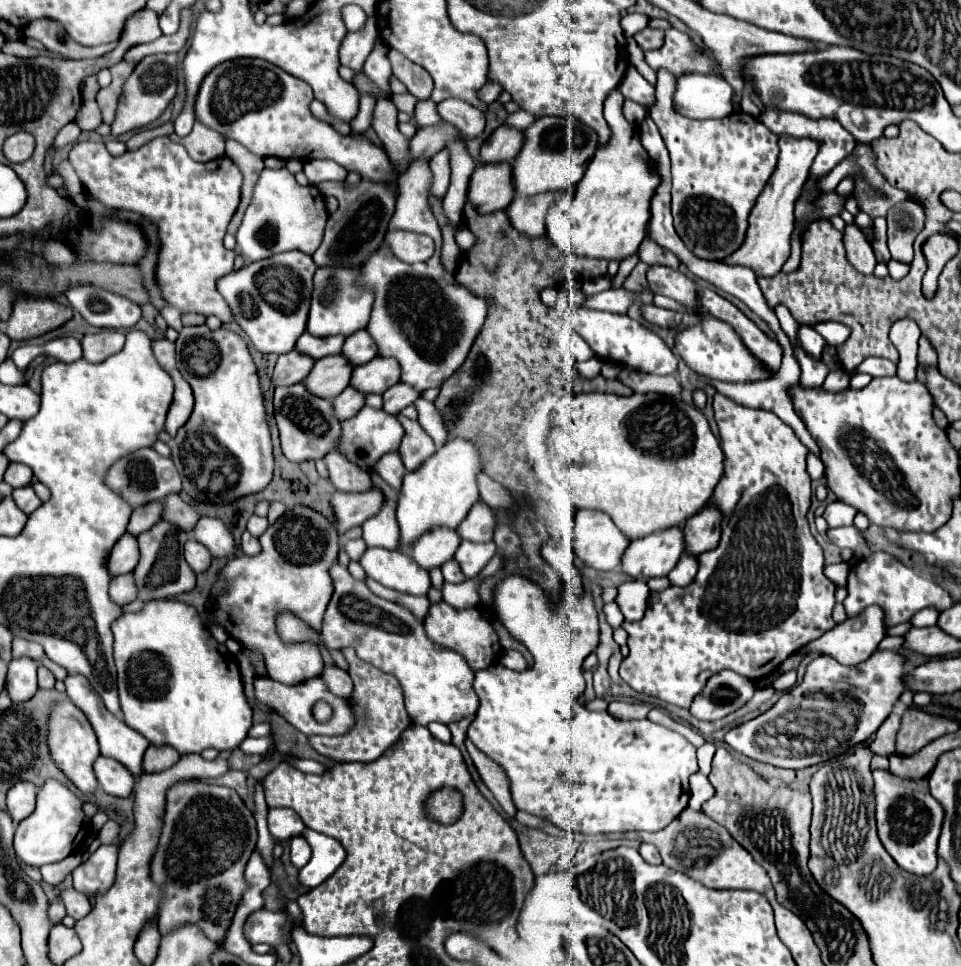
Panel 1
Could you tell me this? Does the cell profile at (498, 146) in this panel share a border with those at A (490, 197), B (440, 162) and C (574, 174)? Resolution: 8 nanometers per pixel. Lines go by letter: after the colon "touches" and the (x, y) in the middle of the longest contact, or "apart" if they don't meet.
A: touches (495, 163)
B: apart
C: touches (520, 147)

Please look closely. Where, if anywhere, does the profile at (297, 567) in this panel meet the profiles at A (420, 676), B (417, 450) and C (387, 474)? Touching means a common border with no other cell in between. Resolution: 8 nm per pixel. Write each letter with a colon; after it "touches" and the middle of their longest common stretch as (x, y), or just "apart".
A: touches (331, 595)
B: apart
C: apart

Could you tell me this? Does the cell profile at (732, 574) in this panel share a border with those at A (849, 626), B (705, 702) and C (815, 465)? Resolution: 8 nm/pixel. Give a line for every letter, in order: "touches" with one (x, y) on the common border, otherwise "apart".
A: touches (822, 634)
B: touches (715, 674)
C: touches (806, 466)

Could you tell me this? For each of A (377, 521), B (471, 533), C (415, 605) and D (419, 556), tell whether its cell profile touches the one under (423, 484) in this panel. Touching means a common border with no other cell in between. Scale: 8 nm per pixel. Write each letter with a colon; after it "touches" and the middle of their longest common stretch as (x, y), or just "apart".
A: touches (397, 521)
B: touches (466, 514)
C: apart
D: touches (427, 532)

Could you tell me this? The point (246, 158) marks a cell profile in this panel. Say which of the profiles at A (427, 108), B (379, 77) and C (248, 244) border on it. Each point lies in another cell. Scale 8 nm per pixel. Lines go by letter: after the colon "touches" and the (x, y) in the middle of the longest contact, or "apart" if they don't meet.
A: apart
B: apart
C: touches (249, 201)

